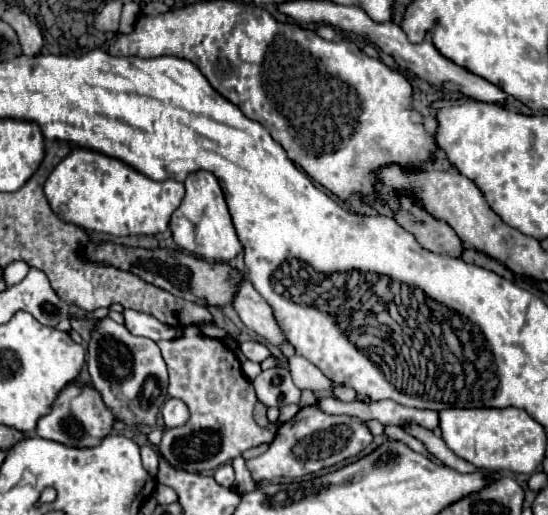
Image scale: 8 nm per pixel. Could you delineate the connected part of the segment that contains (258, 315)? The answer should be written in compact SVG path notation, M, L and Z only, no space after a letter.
M249 280L241 282L241 290L233 300L233 308L247 328L265 338L267 344L281 350L285 356L295 356L295 348L287 342L283 328L279 326L273 308L263 300L263 296L251 286Z

